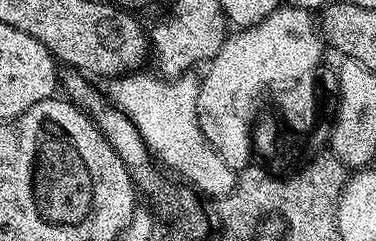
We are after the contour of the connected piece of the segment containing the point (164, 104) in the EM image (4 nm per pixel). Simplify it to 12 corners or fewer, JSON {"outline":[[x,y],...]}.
{"outline":[[125,74],[107,99],[131,118],[161,165],[208,184],[196,117],[199,79]]}

